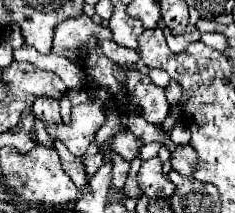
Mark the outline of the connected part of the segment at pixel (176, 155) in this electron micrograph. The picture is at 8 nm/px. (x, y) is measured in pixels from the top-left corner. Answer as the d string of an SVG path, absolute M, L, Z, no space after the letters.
M189 144L177 146L177 148L171 152L171 166L173 166L173 170L177 170L177 172L183 174L183 176L191 176L191 174L193 174L193 168L197 168L193 148L191 148Z

